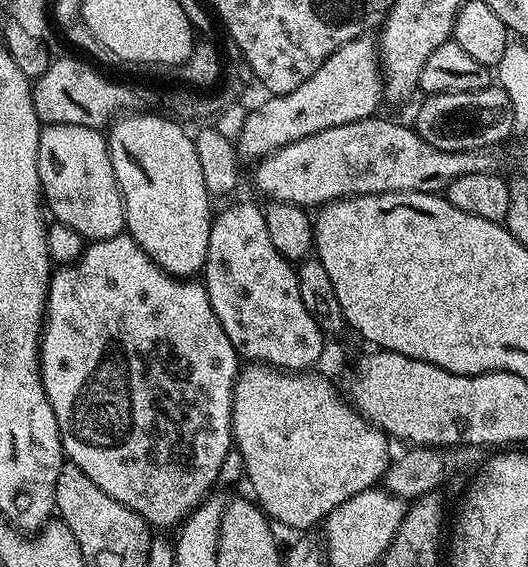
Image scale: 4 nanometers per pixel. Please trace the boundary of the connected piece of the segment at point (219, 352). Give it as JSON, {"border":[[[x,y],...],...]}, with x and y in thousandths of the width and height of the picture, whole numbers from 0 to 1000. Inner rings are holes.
{"border":[[[242,413],[212,416],[201,423],[178,423],[155,444],[152,459],[129,469],[110,471],[98,481],[89,524],[89,563],[81,571],[78,596],[78,672],[104,723],[121,802],[146,818],[191,864],[263,905],[277,924],[299,924],[305,929],[299,933],[305,935],[313,935],[309,931],[318,924],[333,926],[348,915],[381,887],[398,866],[394,861],[413,852],[411,838],[438,794],[441,765],[441,681],[453,661],[453,623],[430,596],[400,540],[386,499],[358,499],[366,497],[322,487]]]}

